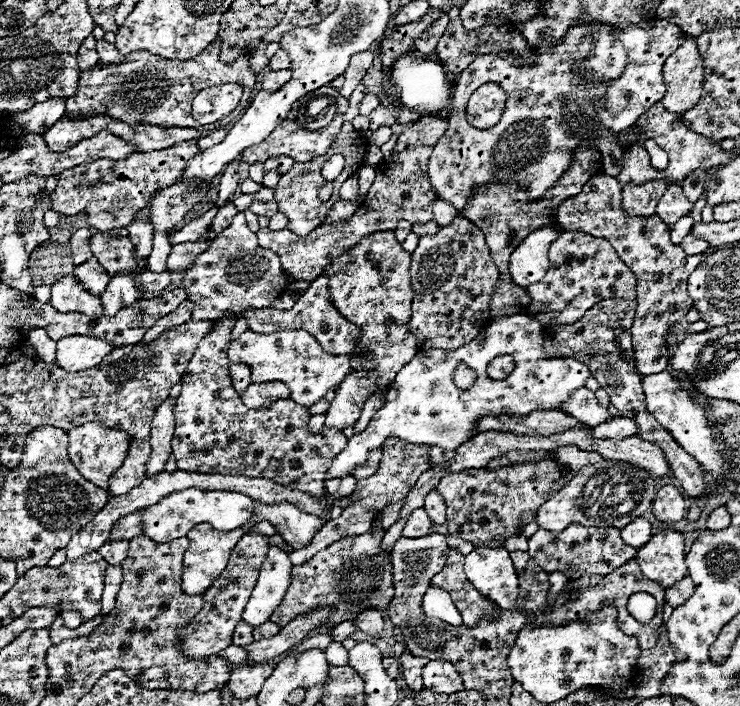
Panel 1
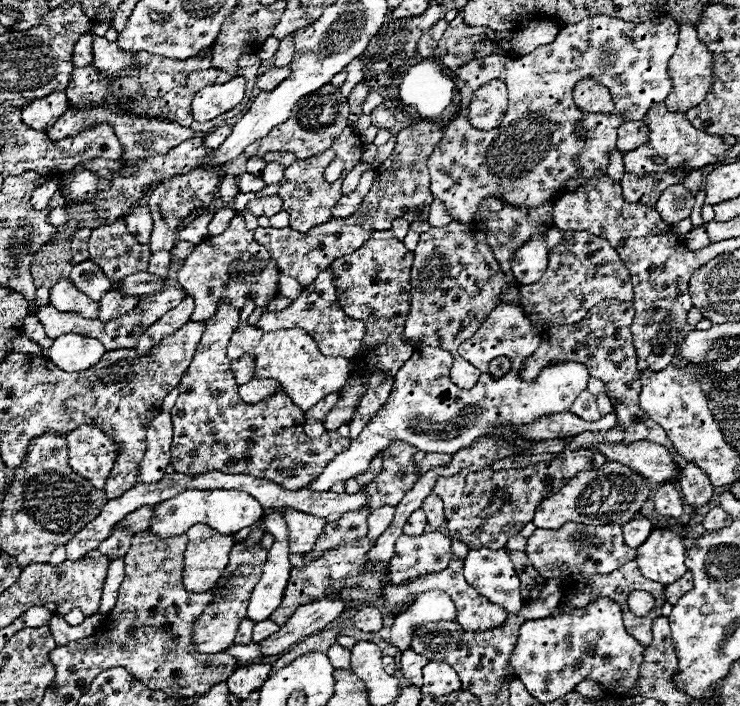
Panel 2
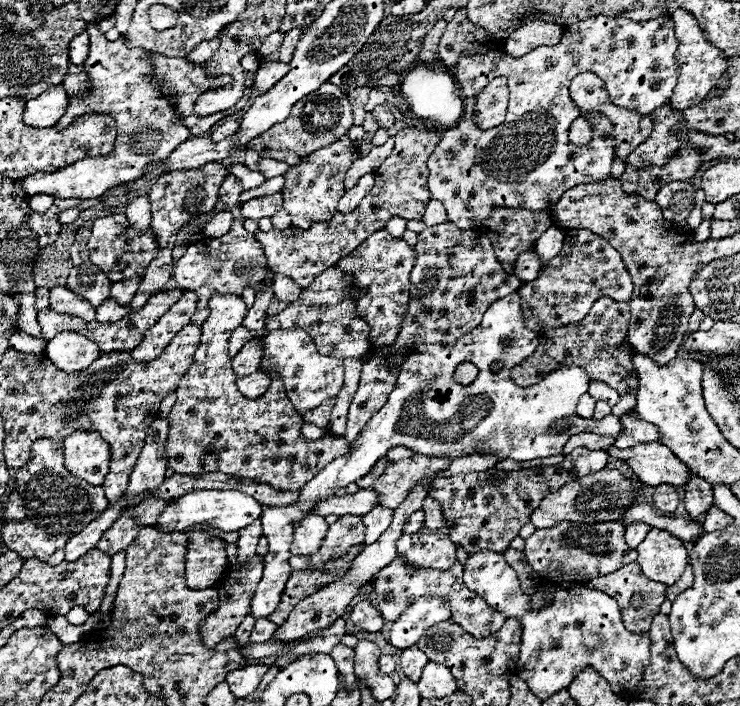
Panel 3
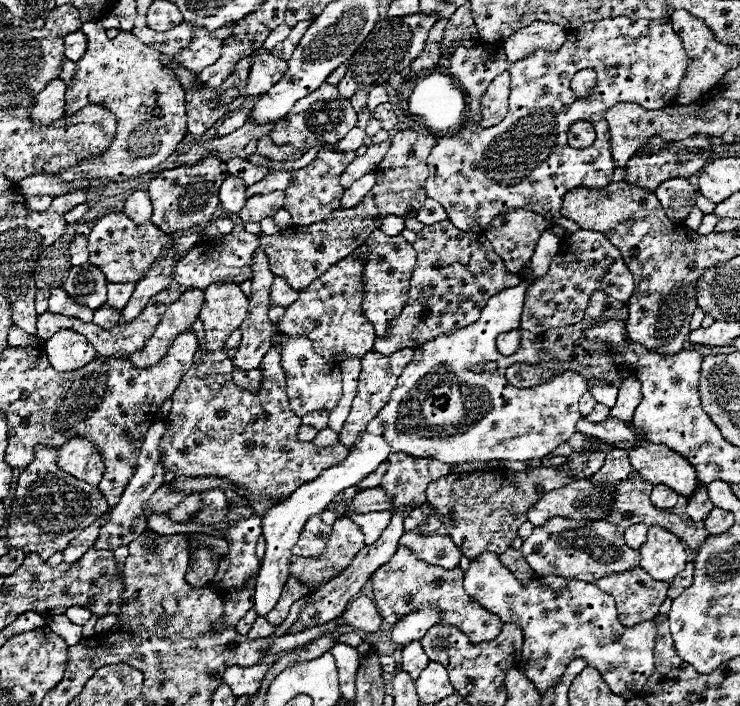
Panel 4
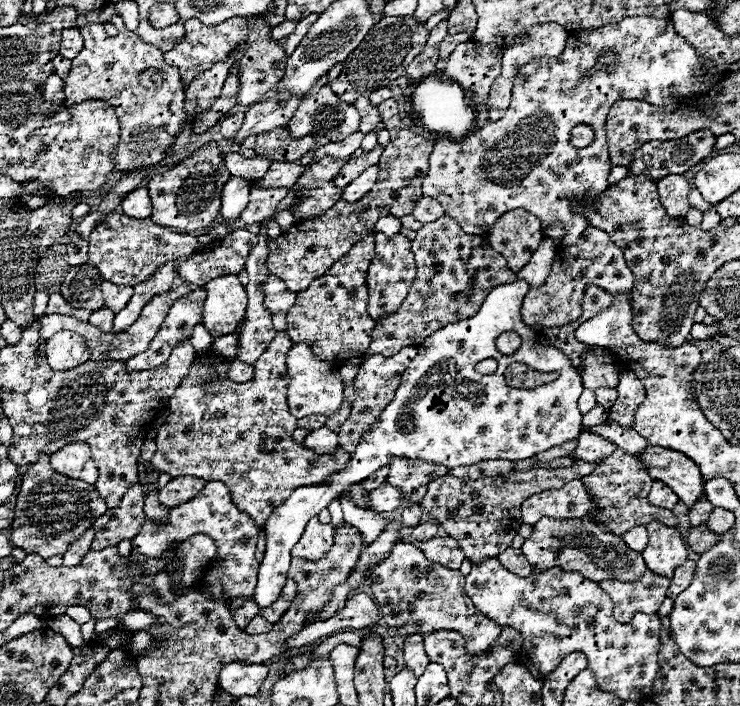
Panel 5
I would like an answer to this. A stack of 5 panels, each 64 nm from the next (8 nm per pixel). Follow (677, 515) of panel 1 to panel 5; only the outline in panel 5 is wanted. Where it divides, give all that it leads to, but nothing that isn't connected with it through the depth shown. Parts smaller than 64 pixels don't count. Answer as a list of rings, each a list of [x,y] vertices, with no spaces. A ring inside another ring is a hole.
[[[654,482],[654,484],[652,484],[652,490],[650,490],[650,494],[648,494],[648,500],[650,500],[650,504],[654,504],[654,506],[672,510],[672,508],[676,506],[676,502],[678,502],[678,496],[676,496],[666,484]]]

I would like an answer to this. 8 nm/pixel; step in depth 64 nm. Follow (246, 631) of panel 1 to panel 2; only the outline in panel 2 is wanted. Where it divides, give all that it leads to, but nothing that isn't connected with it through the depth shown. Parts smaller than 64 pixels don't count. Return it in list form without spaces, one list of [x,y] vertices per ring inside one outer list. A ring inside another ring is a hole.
[[[244,618],[244,620],[240,622],[240,628],[238,628],[238,632],[236,632],[234,644],[252,644],[252,628],[254,628],[254,622]]]

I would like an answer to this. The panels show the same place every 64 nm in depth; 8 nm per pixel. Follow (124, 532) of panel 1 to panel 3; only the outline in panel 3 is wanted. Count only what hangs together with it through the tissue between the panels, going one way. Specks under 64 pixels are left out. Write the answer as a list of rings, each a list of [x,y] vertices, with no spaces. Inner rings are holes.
[[[154,498],[144,500],[142,504],[138,504],[134,508],[132,518],[136,520],[138,526],[154,526],[156,518],[160,516],[162,508],[166,508],[166,504],[168,504],[168,500],[154,500]]]

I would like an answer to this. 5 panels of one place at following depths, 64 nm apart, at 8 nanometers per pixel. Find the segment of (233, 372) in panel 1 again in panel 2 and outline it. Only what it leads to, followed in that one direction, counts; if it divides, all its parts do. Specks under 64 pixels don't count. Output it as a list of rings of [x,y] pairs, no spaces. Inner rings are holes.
[[[242,356],[242,358],[234,360],[232,362],[232,372],[234,372],[234,378],[236,378],[238,386],[246,384],[254,376],[254,360],[250,356]]]

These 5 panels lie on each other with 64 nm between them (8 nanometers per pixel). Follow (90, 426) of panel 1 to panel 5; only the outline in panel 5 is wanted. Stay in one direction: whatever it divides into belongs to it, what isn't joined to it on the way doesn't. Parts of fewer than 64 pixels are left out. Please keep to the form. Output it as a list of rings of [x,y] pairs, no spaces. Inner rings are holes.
[[[66,444],[62,450],[50,456],[50,464],[56,472],[76,480],[94,484],[98,480],[98,466],[92,460],[88,444]]]

